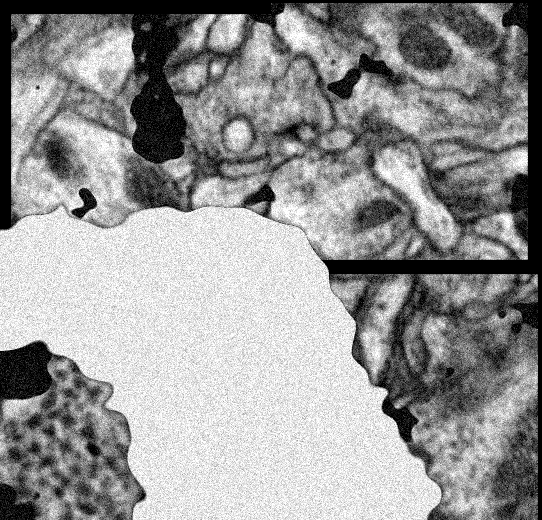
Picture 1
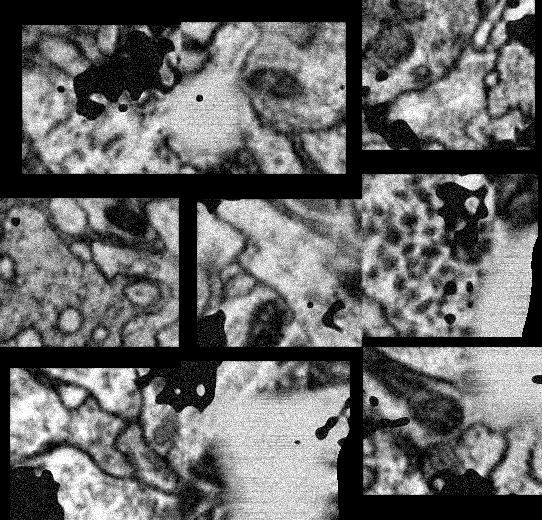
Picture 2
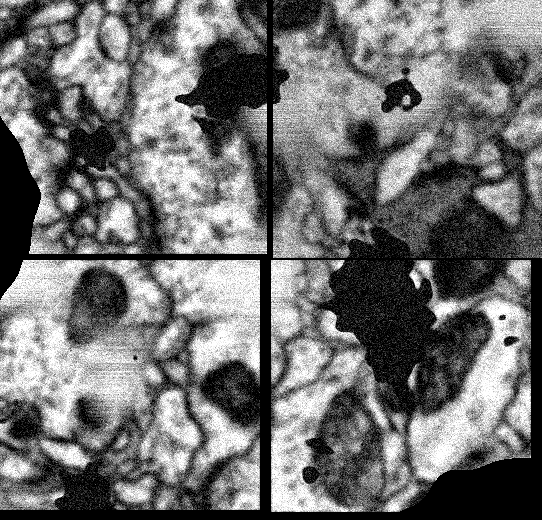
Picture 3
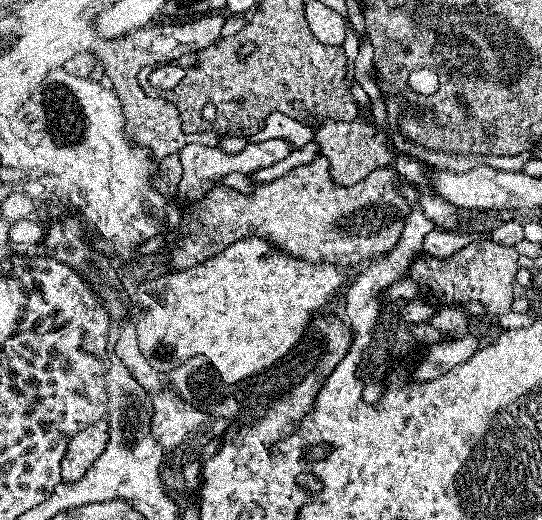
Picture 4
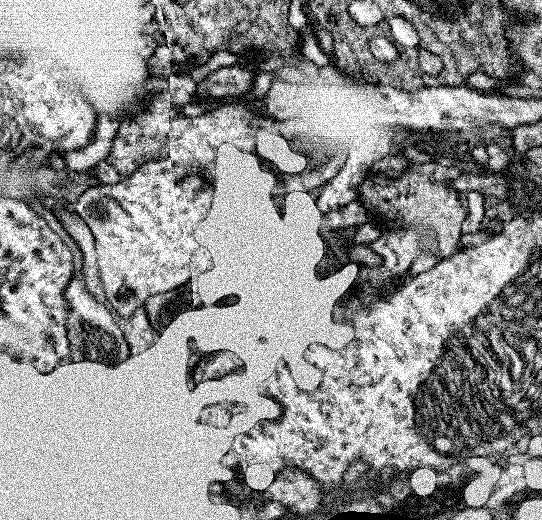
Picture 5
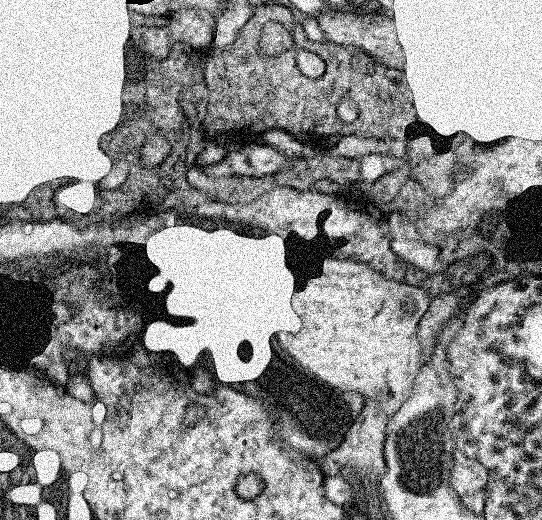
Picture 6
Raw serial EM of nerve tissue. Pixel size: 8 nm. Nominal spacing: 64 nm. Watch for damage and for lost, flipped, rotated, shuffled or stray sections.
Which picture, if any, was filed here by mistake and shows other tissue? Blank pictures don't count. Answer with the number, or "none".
3

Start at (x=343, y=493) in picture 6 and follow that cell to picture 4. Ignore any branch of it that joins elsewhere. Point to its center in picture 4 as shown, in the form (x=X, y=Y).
(x=208, y=451)

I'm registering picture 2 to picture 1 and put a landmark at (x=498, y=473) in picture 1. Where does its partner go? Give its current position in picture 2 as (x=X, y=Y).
(x=36, y=169)

